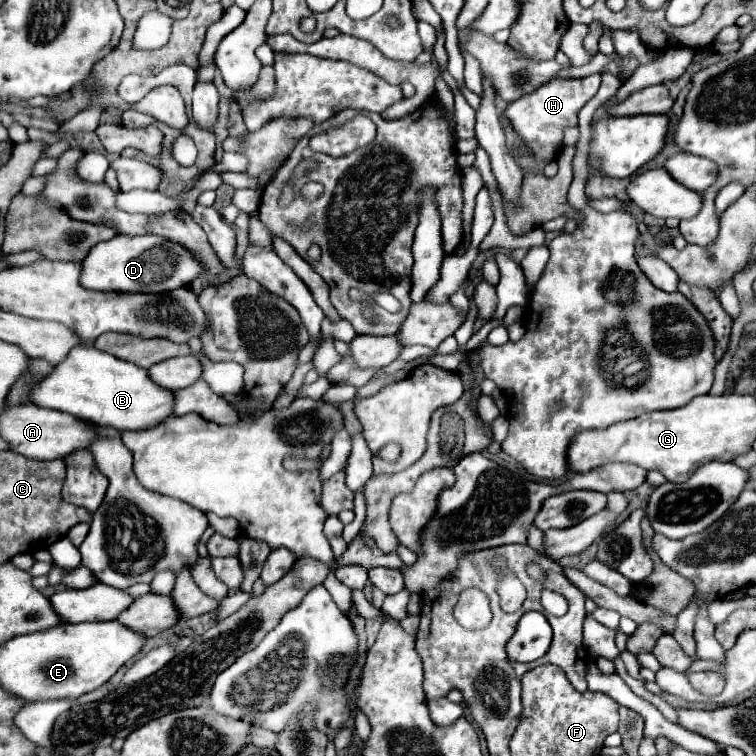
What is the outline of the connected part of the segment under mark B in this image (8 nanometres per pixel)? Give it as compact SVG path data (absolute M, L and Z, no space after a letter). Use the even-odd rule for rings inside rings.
M80 345L70 351L64 363L42 379L30 393L32 403L72 413L78 419L118 431L152 429L174 415L174 393L156 385L148 371L110 353L98 351L92 345Z

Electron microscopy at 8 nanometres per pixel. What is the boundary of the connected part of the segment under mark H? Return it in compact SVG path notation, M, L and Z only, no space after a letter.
M588 75L582 79L554 79L546 85L542 85L536 93L530 93L526 97L520 97L518 101L510 103L504 111L508 121L512 123L518 137L524 141L526 147L530 147L532 155L540 161L544 159L556 159L562 149L562 137L566 127L578 125L578 111L584 107L584 103L596 95L600 89L600 75Z

